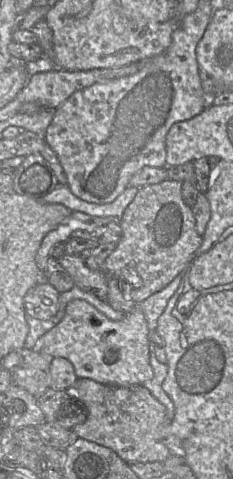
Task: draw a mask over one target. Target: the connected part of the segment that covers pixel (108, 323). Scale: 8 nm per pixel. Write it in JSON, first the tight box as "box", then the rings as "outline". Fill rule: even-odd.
{"box":[33,300,154,386],"outline":[[[72,300],[66,307],[62,320],[45,333],[33,348],[49,358],[62,357],[69,360],[78,378],[88,378],[105,385],[133,386],[150,381],[154,372],[150,364],[150,329],[146,317],[139,307],[126,313],[124,318],[113,321],[85,300]]]}

